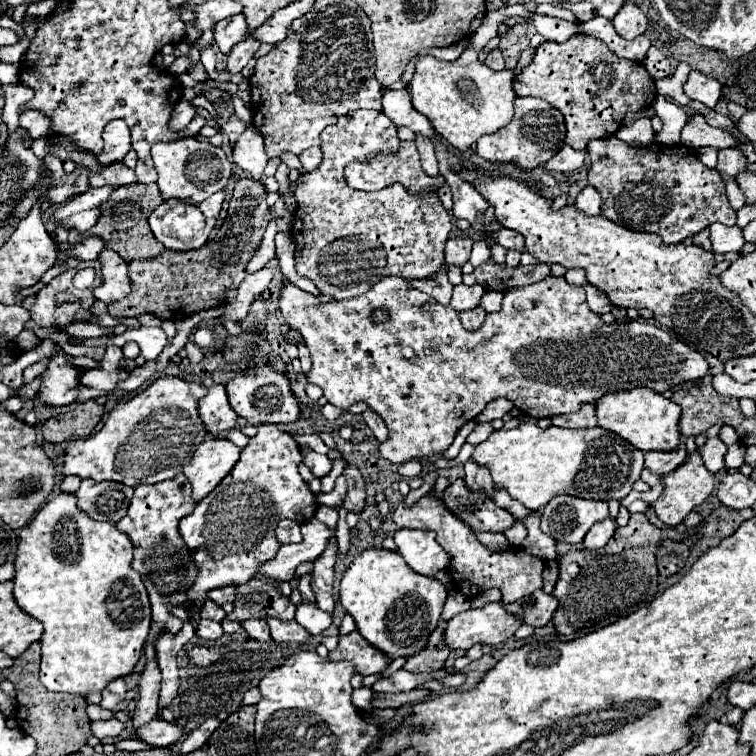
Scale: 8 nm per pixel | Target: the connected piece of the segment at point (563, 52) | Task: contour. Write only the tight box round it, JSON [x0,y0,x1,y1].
[514,34,656,150]

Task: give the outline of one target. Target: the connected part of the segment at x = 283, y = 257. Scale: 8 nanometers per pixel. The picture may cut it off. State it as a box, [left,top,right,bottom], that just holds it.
[276,232,320,296]

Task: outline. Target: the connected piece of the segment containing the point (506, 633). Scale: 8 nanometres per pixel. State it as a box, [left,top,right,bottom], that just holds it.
[444,602,522,650]

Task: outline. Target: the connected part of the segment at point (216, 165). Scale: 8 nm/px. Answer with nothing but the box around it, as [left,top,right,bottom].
[152,138,232,204]

